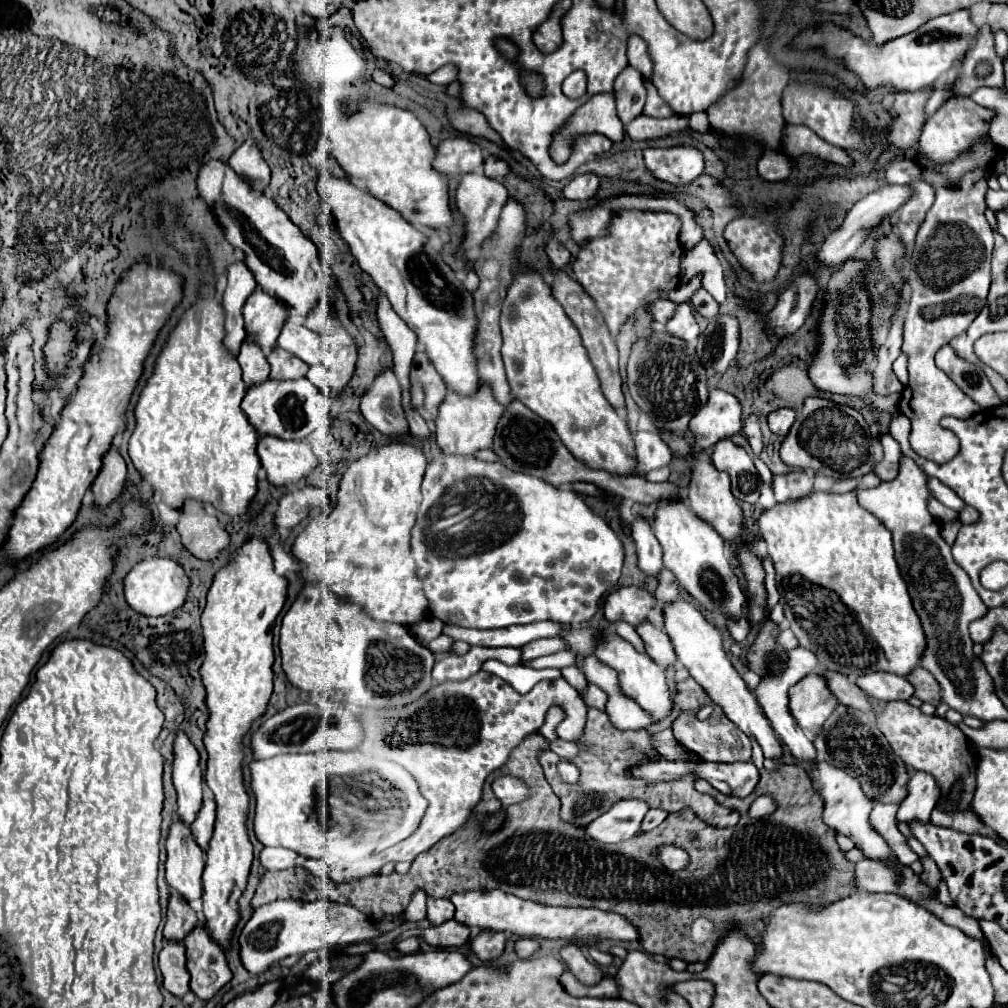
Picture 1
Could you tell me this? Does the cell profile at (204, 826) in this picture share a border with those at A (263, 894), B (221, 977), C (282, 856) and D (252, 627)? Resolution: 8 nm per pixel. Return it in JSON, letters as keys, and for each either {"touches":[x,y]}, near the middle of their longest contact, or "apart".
{"A":"apart","B":"apart","C":"apart","D":{"touches":[213,825]}}

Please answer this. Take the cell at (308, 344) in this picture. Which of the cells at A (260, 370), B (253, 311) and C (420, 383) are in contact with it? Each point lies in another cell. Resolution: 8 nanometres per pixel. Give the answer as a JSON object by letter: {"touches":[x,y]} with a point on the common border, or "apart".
{"A":"apart","B":{"touches":[279,333]},"C":"apart"}

